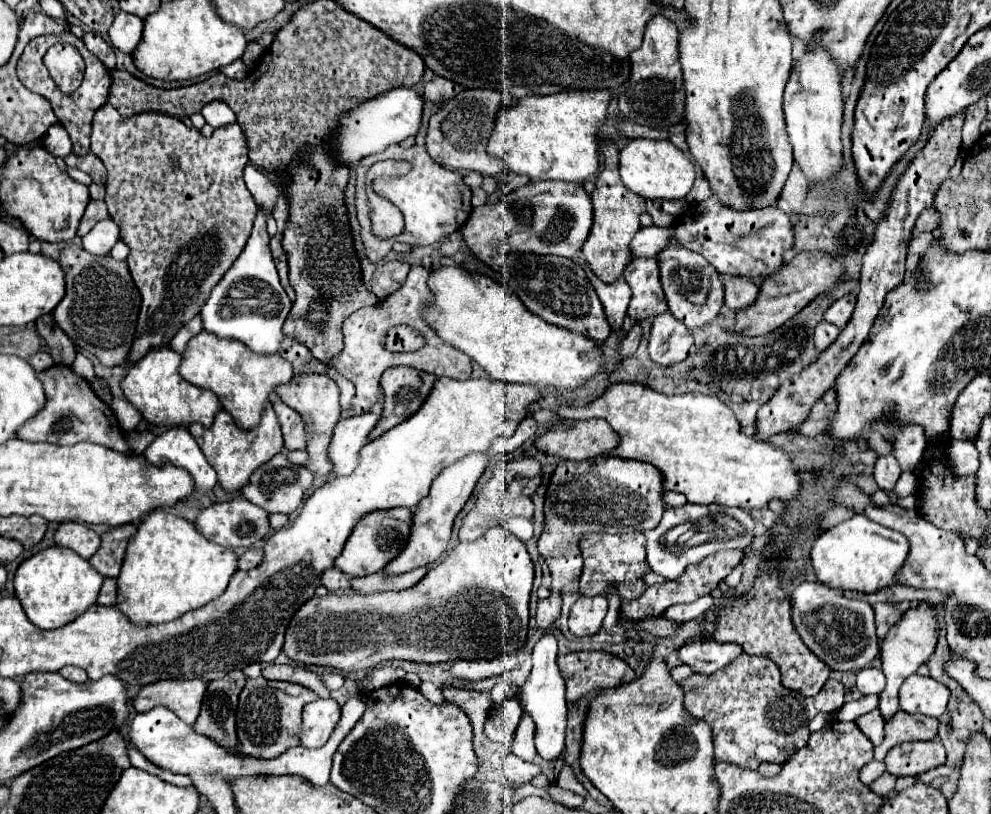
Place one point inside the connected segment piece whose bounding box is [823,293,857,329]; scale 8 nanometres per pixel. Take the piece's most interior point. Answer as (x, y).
(838, 314)

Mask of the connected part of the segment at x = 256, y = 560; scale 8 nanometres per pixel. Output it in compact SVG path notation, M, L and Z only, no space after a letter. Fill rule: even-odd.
M257 547L247 549L247 551L239 557L239 569L241 569L241 571L249 571L249 569L257 567L257 565L261 563L261 559L263 559L263 549L257 549Z

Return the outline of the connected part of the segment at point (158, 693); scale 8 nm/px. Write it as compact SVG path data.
M201 679L157 681L139 689L139 693L133 697L133 709L137 713L145 713L157 705L165 705L187 725L193 725L199 715L203 695L205 683Z

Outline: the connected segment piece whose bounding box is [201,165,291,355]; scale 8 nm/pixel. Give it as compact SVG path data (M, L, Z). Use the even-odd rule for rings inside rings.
M247 165L245 167L245 185L257 205L253 233L251 233L243 253L237 257L237 261L231 265L231 269L225 273L225 277L213 287L209 301L201 309L201 319L203 319L205 331L215 333L217 337L239 339L255 353L273 355L273 353L279 353L279 347L283 341L283 323L285 323L285 317L289 315L291 301L279 283L277 269L271 259L269 235L265 229L267 227L265 211L273 211L277 197L281 193L285 193L285 181L273 183L255 165Z

